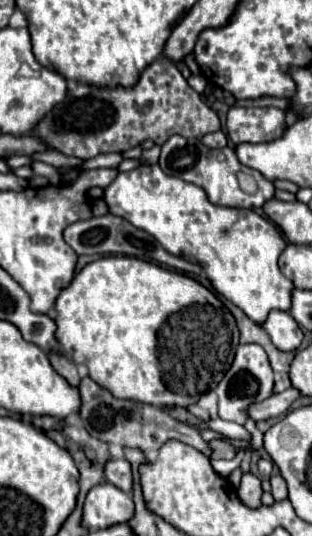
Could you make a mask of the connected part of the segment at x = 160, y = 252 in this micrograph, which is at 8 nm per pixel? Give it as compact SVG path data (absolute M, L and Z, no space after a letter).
M103 215L103 217L91 217L91 219L85 219L85 221L77 221L77 223L71 223L67 229L65 229L65 241L67 245L77 253L77 255L107 255L107 253L121 253L121 255L131 255L131 257L139 257L139 259L147 259L147 261L155 261L159 265L165 265L165 267L171 267L171 269L177 269L181 273L187 273L187 275L199 275L201 273L201 267L197 263L189 263L181 257L175 257L171 253L167 253L157 241L155 237L151 237L149 233L133 227L129 221L125 221L123 217L117 217L117 215Z

